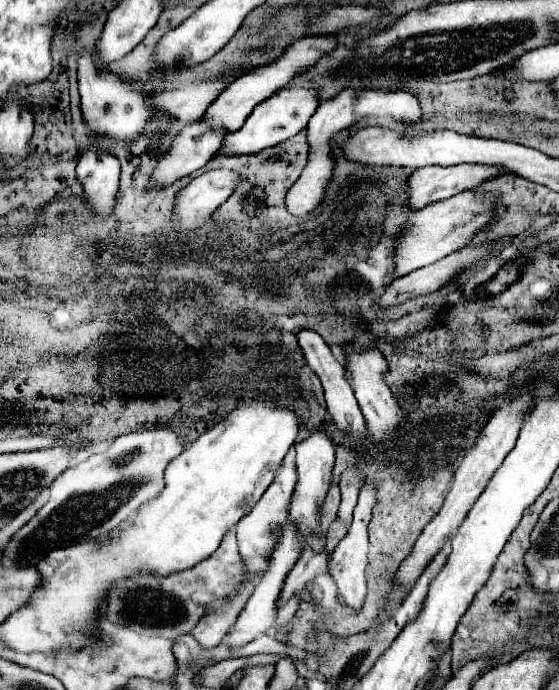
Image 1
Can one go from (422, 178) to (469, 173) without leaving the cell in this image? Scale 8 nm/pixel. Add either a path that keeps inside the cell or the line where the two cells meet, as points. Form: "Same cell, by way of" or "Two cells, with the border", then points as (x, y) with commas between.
Same cell, by way of (435, 181)

